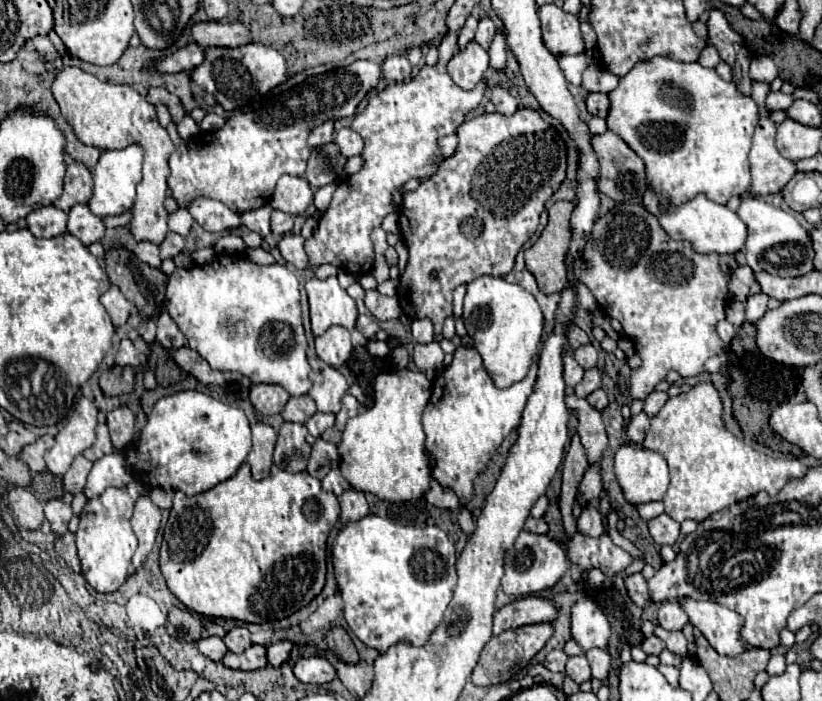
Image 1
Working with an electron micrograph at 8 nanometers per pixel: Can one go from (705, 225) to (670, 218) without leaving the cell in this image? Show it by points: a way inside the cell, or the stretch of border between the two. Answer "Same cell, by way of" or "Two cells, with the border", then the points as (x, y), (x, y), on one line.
Same cell, by way of (688, 216)

